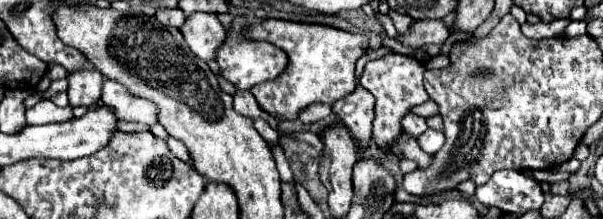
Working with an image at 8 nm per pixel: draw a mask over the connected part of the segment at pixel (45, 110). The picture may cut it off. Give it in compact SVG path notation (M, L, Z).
M40 100L36 106L26 110L28 124L48 124L48 122L64 122L72 118L72 108L58 108L50 100Z

